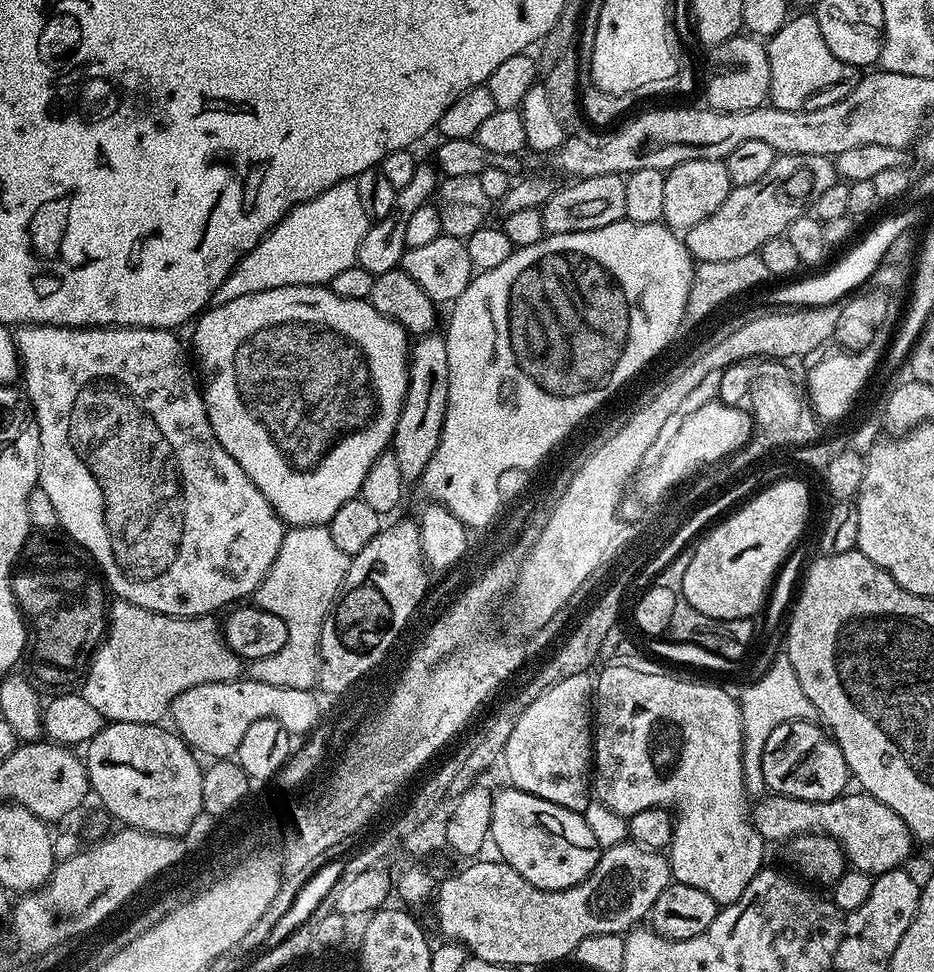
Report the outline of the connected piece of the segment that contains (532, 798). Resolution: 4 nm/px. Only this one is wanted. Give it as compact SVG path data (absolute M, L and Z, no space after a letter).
M511 786L493 793L489 837L503 862L530 884L547 891L560 891L586 879L597 866L602 851L581 813Z

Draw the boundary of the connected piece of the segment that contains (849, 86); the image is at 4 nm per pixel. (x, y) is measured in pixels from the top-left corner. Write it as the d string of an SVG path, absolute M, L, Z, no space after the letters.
M814 14L800 15L804 16L793 15L782 26L782 30L778 30L778 34L774 34L767 41L770 58L770 104L771 107L782 110L822 110L822 106L834 106L834 102L842 102L842 98L846 98L846 94L854 90L861 73L853 64L842 62L842 58L838 58L834 50L826 46L826 38L822 38L822 30Z

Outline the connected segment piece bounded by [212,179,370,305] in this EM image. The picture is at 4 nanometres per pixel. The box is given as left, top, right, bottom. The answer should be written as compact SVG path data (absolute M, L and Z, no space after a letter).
M355 179L343 180L330 190L322 190L312 200L304 200L296 208L291 208L285 216L269 230L233 268L230 275L218 286L212 296L212 304L234 302L234 298L242 298L246 294L254 294L262 290L274 290L282 286L298 286L299 284L327 285L334 274L341 270L350 270L357 267L356 255L358 246L362 246L362 238L366 234L370 221L366 210L362 210L362 202L358 198L358 186Z

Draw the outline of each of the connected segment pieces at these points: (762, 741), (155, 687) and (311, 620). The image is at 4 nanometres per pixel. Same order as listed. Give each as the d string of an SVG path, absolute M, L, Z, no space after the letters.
M780 654L772 660L772 665L757 678L753 684L744 688L744 693L739 693L740 721L744 727L742 770L743 786L750 798L760 798L767 793L765 778L762 773L762 751L765 750L766 740L778 726L791 720L817 719L814 702L806 698L802 691L802 682L798 682L798 674L794 674L794 666L787 654Z
M113 599L113 604L110 604L110 619L106 624L106 635L99 648L96 649L87 669L86 675L82 681L83 695L86 702L90 702L90 706L94 706L94 710L98 710L98 714L104 716L108 722L138 722L139 724L154 724L163 721L166 713L172 705L173 694L188 690L190 686L202 686L206 682L230 682L231 680L241 679L242 661L236 656L228 645L224 643L222 628L219 623L215 624L211 615L198 616L195 618L185 618L183 616L163 616L160 612L151 612L142 606L132 604L129 600Z
M325 525L289 527L285 531L278 558L274 558L263 582L256 587L254 604L270 614L278 614L278 618L286 622L286 646L282 646L278 654L251 661L247 665L247 675L251 679L290 690L317 687L322 626L346 578L349 559L330 539L330 530Z

